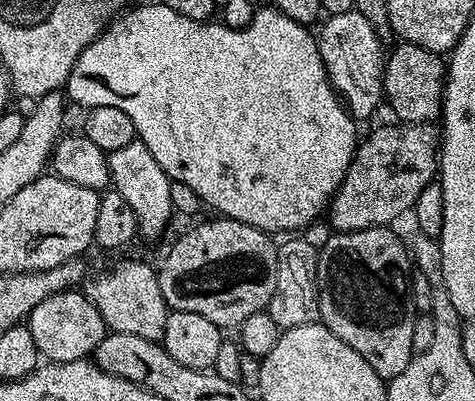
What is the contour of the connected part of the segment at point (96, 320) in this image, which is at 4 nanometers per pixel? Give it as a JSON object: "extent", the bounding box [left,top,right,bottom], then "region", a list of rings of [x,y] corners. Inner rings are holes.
{"extent":[27,290,106,364],"region":[[[80,290],[59,292],[34,306],[27,321],[30,334],[34,336],[34,346],[38,346],[45,361],[61,364],[91,357],[98,342],[106,334],[102,314],[92,305],[92,301]]]}

